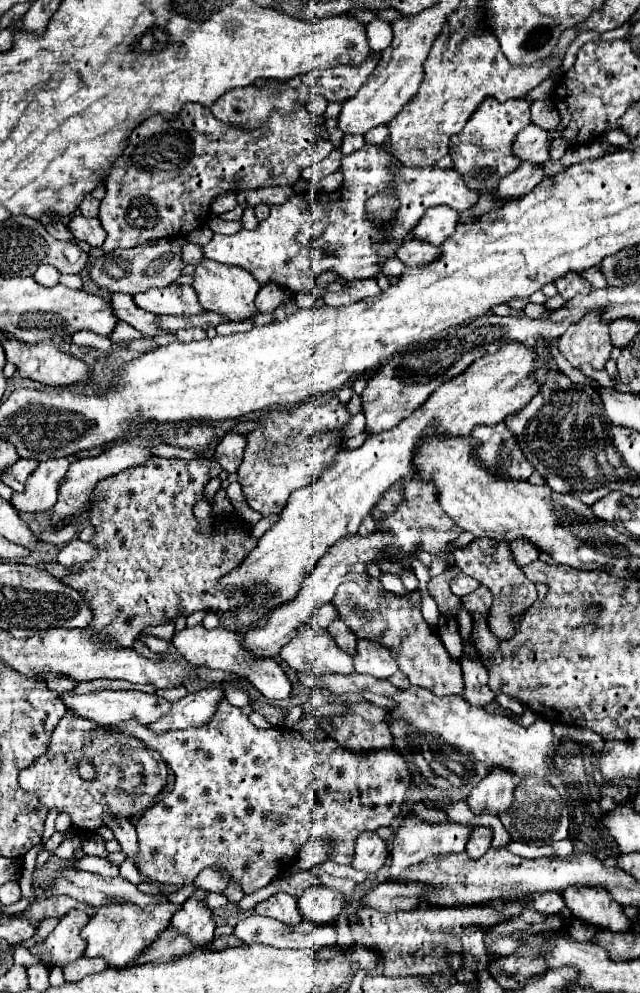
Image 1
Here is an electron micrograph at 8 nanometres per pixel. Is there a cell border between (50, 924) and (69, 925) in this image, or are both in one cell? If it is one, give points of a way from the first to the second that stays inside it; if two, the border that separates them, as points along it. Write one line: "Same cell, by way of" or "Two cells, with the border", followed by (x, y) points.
Two cells, with the border (29, 949), (37, 943), (44, 941), (48, 934), (56, 928), (60, 919)

